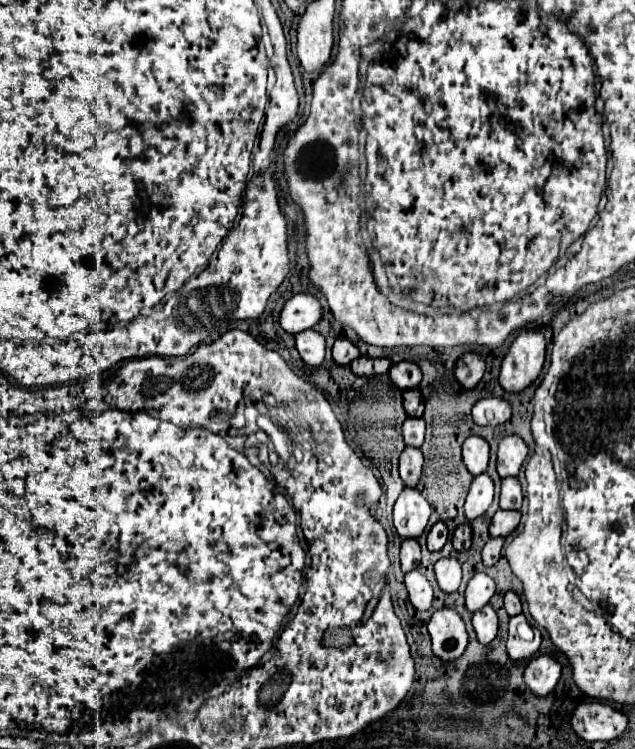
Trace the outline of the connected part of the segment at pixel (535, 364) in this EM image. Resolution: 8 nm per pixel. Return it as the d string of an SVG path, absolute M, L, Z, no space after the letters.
M537 329L521 331L515 337L499 373L499 383L505 391L521 391L539 377L545 363L545 345L545 335Z

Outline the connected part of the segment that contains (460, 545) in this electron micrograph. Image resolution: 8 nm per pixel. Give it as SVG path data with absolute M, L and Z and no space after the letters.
M469 523L457 525L457 529L453 533L453 547L457 551L463 551L463 549L471 547L471 525Z

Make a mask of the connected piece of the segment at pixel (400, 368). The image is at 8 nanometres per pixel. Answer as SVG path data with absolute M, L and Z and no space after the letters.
M401 361L391 365L389 377L399 389L413 389L421 383L421 369L411 361Z

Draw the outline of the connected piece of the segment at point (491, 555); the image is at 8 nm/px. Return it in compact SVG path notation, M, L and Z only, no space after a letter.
M491 537L491 539L485 543L481 555L483 555L483 563L485 563L487 567L491 567L491 565L497 563L497 559L501 557L501 547L503 547L503 537Z

